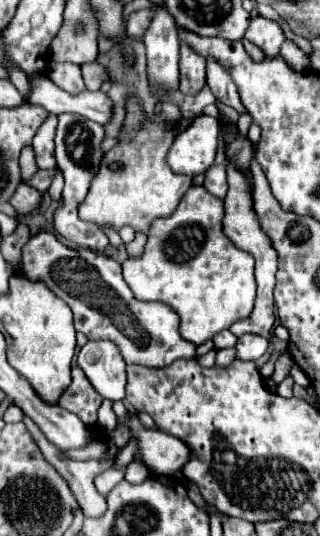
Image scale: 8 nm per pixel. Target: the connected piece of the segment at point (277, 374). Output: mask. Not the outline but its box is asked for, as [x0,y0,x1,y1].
[273,354,293,384]

